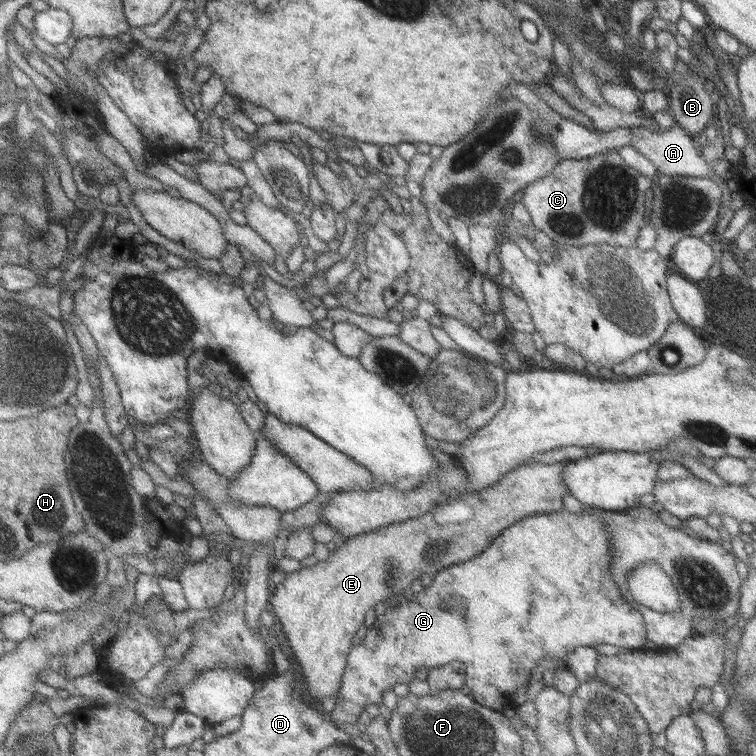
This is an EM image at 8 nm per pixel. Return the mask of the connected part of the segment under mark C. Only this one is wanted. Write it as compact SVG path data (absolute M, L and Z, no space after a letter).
M609 151L579 160L561 159L547 176L525 185L518 200L531 218L532 225L565 249L601 243L610 247L624 247L633 244L639 229L647 222L648 194L653 182L654 179L645 178L629 168L617 151Z

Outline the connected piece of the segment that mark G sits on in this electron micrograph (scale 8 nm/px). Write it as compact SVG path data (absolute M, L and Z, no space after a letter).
M565 510L555 511L549 514L534 514L523 517L521 521L514 522L511 526L502 530L501 533L491 542L491 548L487 546L480 554L467 560L466 562L455 563L444 570L433 575L431 584L425 587L422 592L413 594L411 601L388 607L381 616L376 616L373 624L366 629L359 644L353 646L347 655L343 677L340 681L339 693L335 695L334 708L330 712L330 720L343 726L347 724L357 724L357 718L367 704L372 706L381 704L381 694L387 689L392 689L395 684L407 685L414 679L415 668L426 668L430 670L438 666L443 666L451 661L461 662L464 666L463 690L470 692L469 698L477 704L494 711L502 710L503 706L509 705L510 698L515 689L528 684L530 673L546 656L557 660L557 668L565 669L561 663L567 653L573 651L578 646L593 647L597 644L608 644L623 650L642 650L645 643L645 627L641 614L636 608L631 607L622 597L616 584L613 583L610 574L610 551L607 529L603 529L603 523L599 517L587 511L583 513L571 513Z

